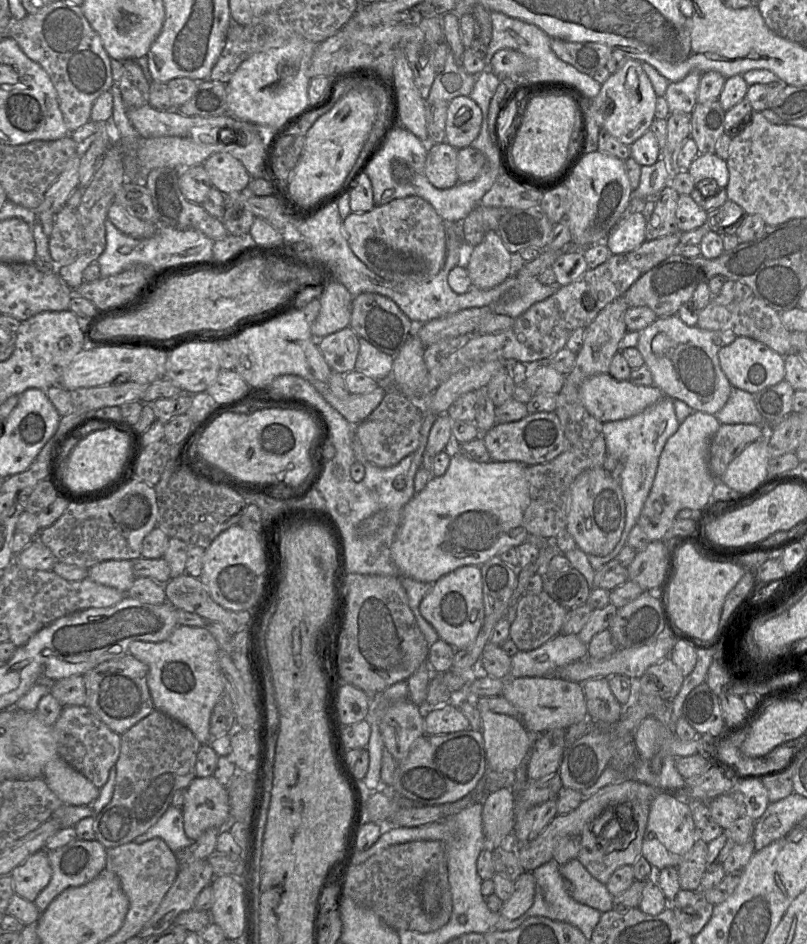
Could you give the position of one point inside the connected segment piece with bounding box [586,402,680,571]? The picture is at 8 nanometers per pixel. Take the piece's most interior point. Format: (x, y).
(637, 442)

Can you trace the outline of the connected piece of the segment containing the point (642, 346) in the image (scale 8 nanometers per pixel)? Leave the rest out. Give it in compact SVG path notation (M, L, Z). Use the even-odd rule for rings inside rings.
M676 314L657 318L641 330L637 349L652 374L653 385L665 396L685 402L694 412L715 415L724 407L732 390L720 367L718 352L736 338L729 330L704 330L698 326L687 326Z

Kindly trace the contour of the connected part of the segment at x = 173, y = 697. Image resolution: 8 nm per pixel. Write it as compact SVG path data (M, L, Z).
M177 625L172 634L162 642L133 641L128 648L129 654L149 668L147 684L155 709L189 728L201 744L209 744L213 738L210 734L210 717L214 706L224 693L218 651L217 640L206 628L186 625Z

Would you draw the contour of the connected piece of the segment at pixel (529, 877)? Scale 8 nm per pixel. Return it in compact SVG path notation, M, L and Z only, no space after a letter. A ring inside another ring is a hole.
M523 872L514 881L513 894L503 902L499 913L510 920L519 918L533 905L535 889L536 882L532 872Z

